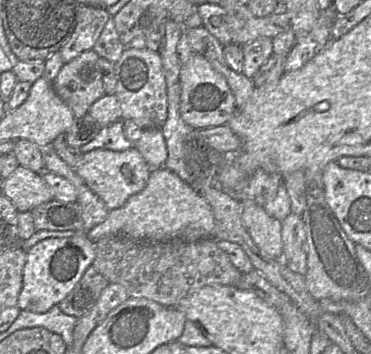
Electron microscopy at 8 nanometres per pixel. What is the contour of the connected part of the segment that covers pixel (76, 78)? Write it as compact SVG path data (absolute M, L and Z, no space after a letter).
M93 50L86 51L64 63L58 75L52 81L55 92L69 106L75 118L86 115L91 105L106 94L103 73L98 65L99 59L100 56Z

